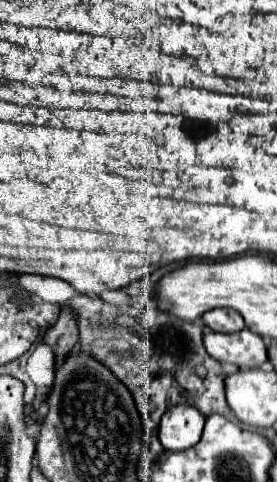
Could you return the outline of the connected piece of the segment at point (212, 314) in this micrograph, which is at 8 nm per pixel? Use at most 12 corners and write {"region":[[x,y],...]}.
{"region":[[211,309],[201,319],[211,331],[245,329],[235,309]]}

